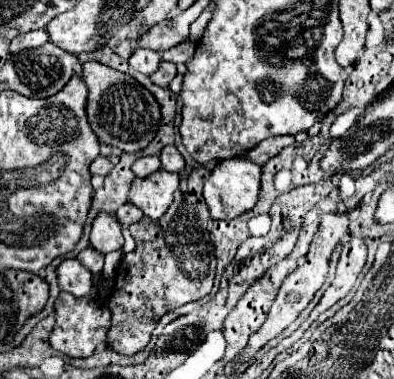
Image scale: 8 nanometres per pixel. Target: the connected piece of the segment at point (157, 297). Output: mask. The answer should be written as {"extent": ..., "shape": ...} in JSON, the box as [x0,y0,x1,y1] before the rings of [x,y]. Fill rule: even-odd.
{"extent":[107,167,217,357],"shape":[[[207,167],[195,169],[187,179],[187,191],[171,203],[159,221],[143,217],[129,227],[137,247],[133,253],[121,257],[109,295],[113,325],[107,333],[107,345],[115,353],[131,357],[143,351],[151,339],[151,331],[165,313],[209,295],[217,273],[215,247],[211,243],[213,219],[201,195],[209,175],[211,171]]]}

